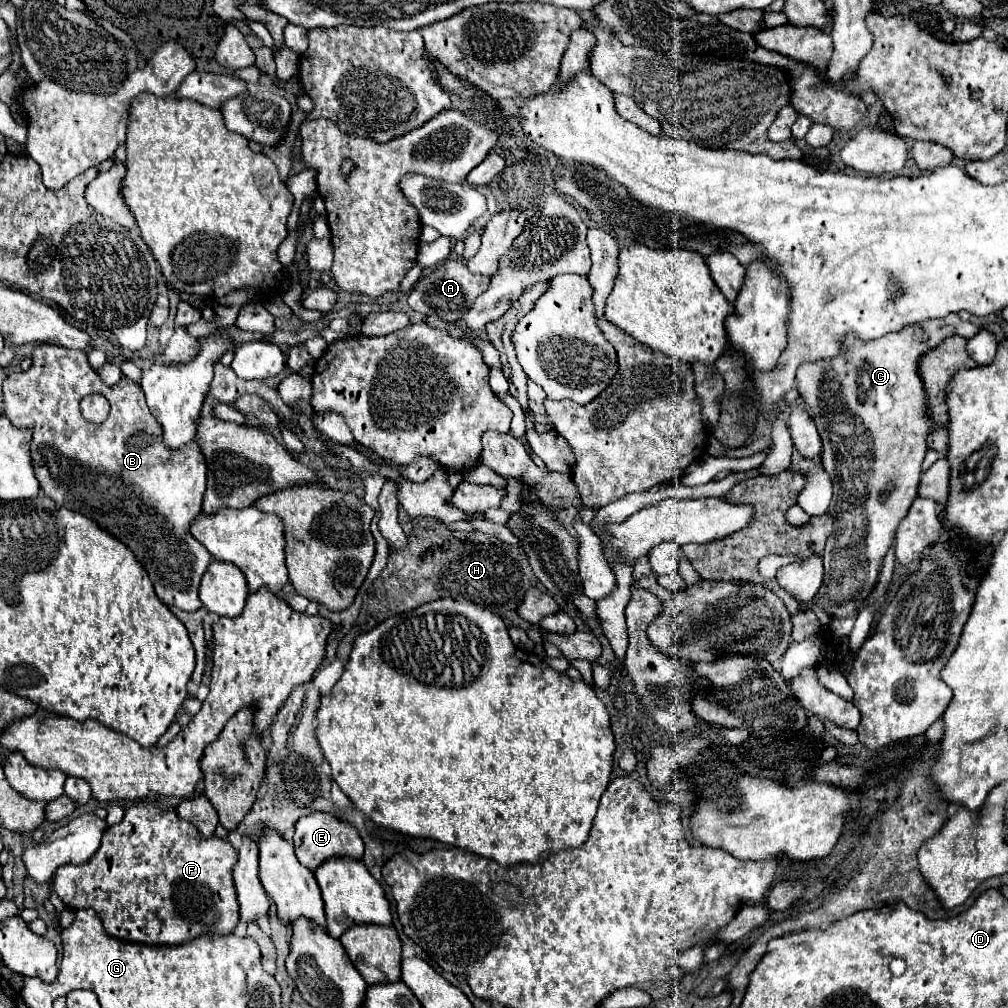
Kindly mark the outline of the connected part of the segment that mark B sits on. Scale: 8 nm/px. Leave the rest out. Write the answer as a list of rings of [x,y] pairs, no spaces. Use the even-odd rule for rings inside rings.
[[[43,344],[33,350],[31,358],[33,366],[27,372],[5,378],[3,408],[15,426],[33,430],[31,460],[41,490],[53,498],[57,506],[93,518],[101,528],[125,542],[149,572],[155,592],[165,604],[185,612],[199,610],[203,604],[199,602],[197,588],[211,562],[211,554],[195,544],[197,540],[187,534],[187,526],[179,526],[191,524],[191,518],[201,512],[207,466],[197,442],[191,442],[191,446],[185,446],[183,450],[167,450],[161,442],[159,424],[147,410],[141,386],[125,376],[115,386],[105,386],[99,374],[89,366],[85,352]],[[89,394],[103,394],[111,404],[111,414],[101,424],[87,422],[79,412],[81,398]]]

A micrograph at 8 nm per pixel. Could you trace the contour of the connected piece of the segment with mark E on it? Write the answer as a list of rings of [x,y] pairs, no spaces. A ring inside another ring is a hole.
[[[311,814],[311,816],[303,816],[299,818],[299,822],[295,824],[295,854],[297,860],[309,868],[309,870],[317,870],[323,862],[327,862],[329,858],[353,858],[353,860],[361,860],[363,856],[363,840],[357,834],[357,830],[337,818],[333,818],[331,814]]]

